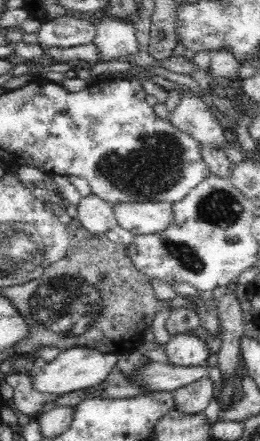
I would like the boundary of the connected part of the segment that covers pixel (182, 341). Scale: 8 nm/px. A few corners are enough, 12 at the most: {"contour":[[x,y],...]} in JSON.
{"contour":[[191,331],[170,336],[174,366],[205,365],[207,342]]}

